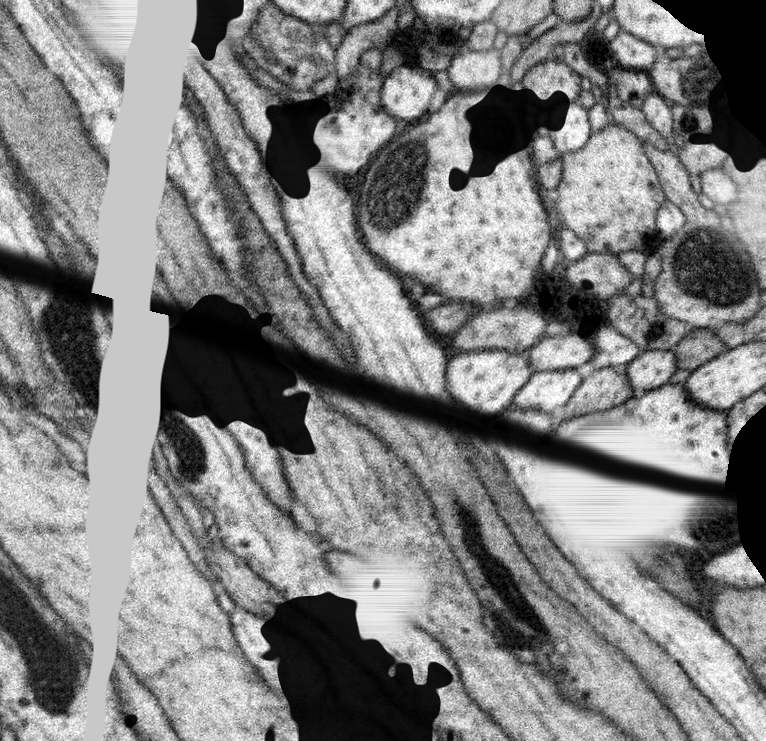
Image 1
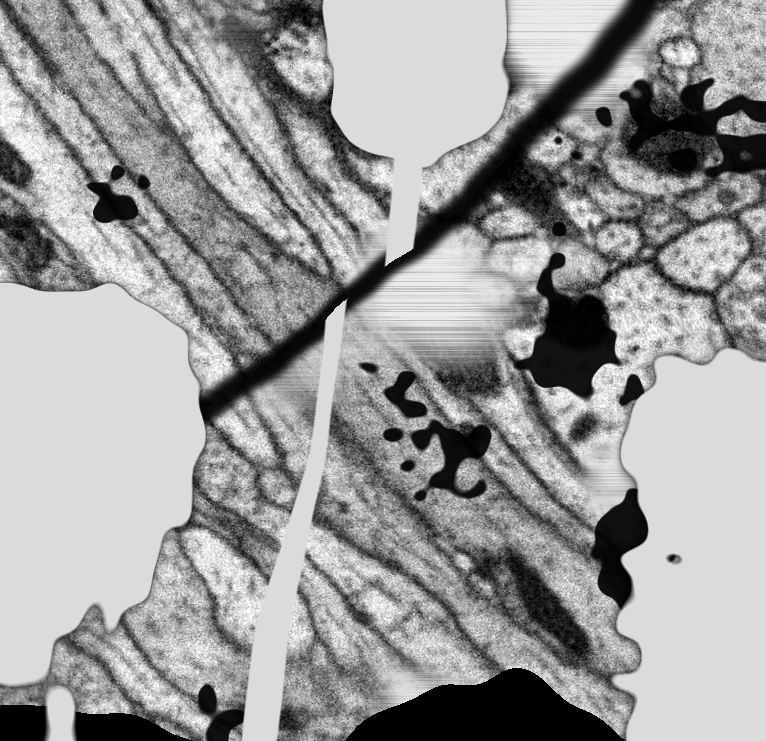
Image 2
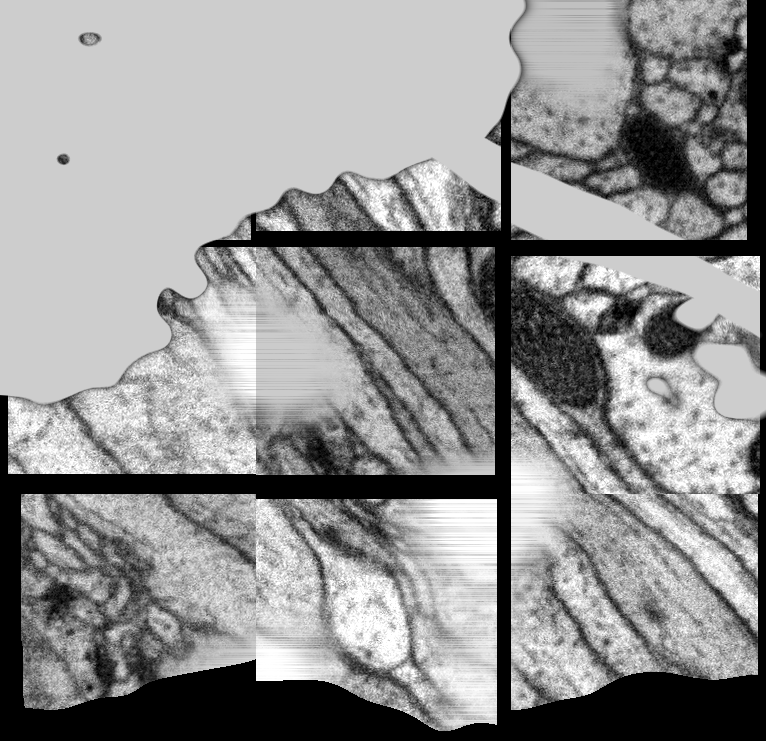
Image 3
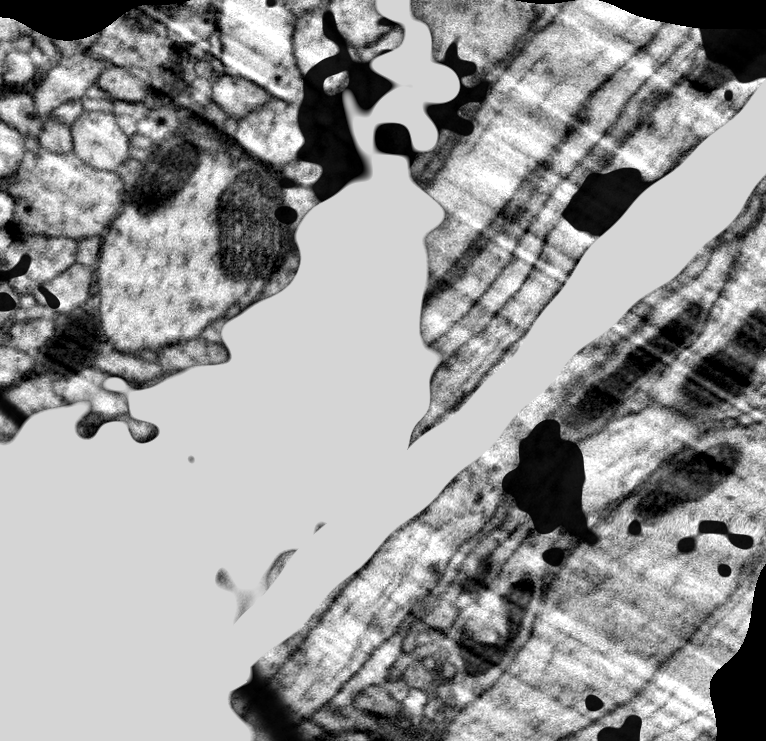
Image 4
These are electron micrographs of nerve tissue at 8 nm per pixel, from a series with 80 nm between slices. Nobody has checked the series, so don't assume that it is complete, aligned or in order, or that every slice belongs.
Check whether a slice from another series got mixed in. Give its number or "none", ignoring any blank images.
none

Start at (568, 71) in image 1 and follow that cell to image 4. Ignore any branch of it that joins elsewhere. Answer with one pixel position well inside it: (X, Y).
(125, 84)

